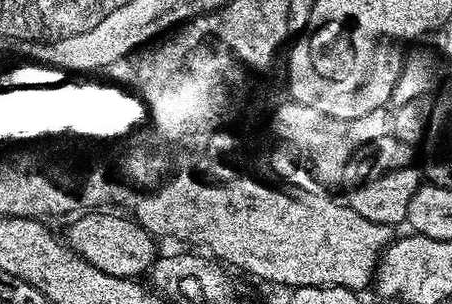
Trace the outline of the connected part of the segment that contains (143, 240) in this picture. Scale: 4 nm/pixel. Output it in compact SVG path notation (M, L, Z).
M85 211L80 215L74 216L70 220L74 221L70 223L69 230L63 233L64 240L78 255L83 259L87 259L87 263L99 267L99 271L107 271L107 275L137 279L142 275L148 274L159 256L159 250L157 250L158 242L153 234L147 232L132 216L120 217L117 213L109 212L113 211Z

